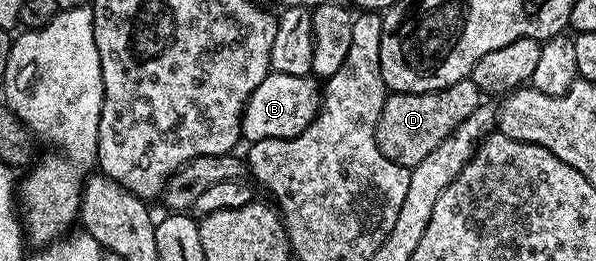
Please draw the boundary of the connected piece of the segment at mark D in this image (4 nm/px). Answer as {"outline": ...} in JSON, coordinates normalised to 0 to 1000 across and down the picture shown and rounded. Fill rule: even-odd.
{"outline":[[[790,295],[713,360],[653,356],[634,444],[631,563],[641,598],[661,613],[661,628],[695,640],[715,613],[715,598],[721,598],[721,582],[728,582],[728,567],[735,567],[735,552],[742,552],[742,536],[748,536],[748,521],[755,521],[762,490],[768,490],[768,475],[775,475],[775,460],[782,460],[782,444],[789,444],[789,429],[800,421],[805,402],[809,364]]]}

